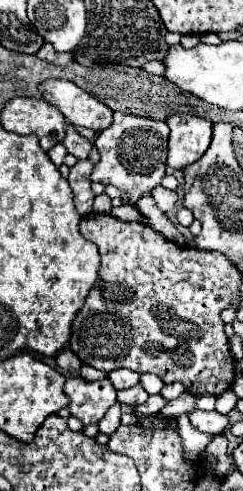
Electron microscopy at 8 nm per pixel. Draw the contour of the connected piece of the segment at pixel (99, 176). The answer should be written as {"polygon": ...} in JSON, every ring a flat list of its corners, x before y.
{"polygon":[[114,113,112,125,98,133,94,145,98,147,100,161,94,165,90,179,118,187,124,195,128,195,132,205,136,205,140,197,150,195,150,191,158,187,162,177,166,175,168,125,164,121]]}

